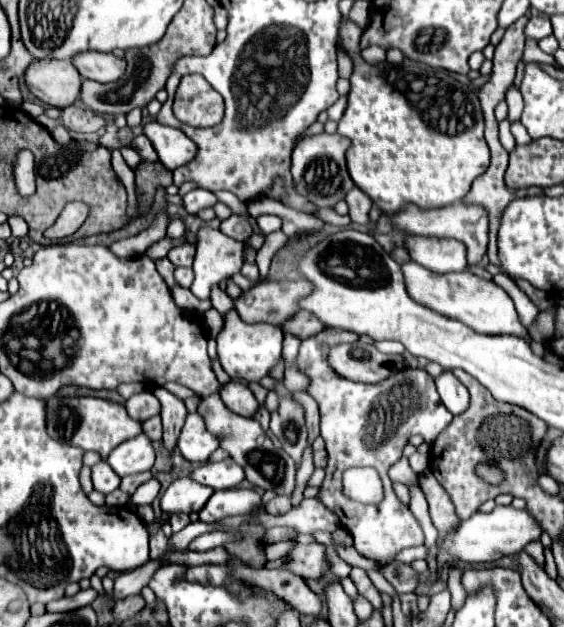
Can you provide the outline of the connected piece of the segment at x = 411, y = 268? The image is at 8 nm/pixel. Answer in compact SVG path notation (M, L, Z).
M405 262L401 266L401 270L403 270L403 278L405 278L407 292L411 294L411 298L417 300L419 304L427 306L429 310L439 312L447 318L459 320L483 334L515 334L515 336L527 338L527 330L519 322L513 300L493 280L479 278L479 276L471 274L469 270L437 274L415 262Z

